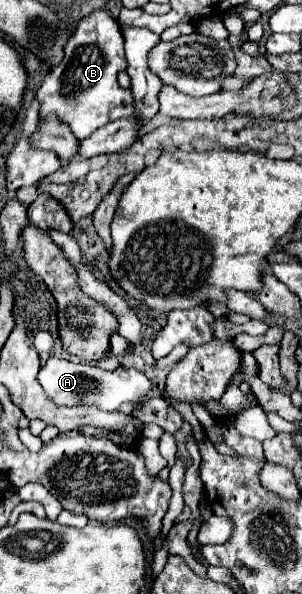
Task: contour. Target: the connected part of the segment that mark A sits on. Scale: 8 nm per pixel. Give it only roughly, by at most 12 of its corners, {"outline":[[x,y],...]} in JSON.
{"outline":[[50,356],[44,392],[60,406],[114,412],[144,402],[152,382],[134,368],[114,372]]}

